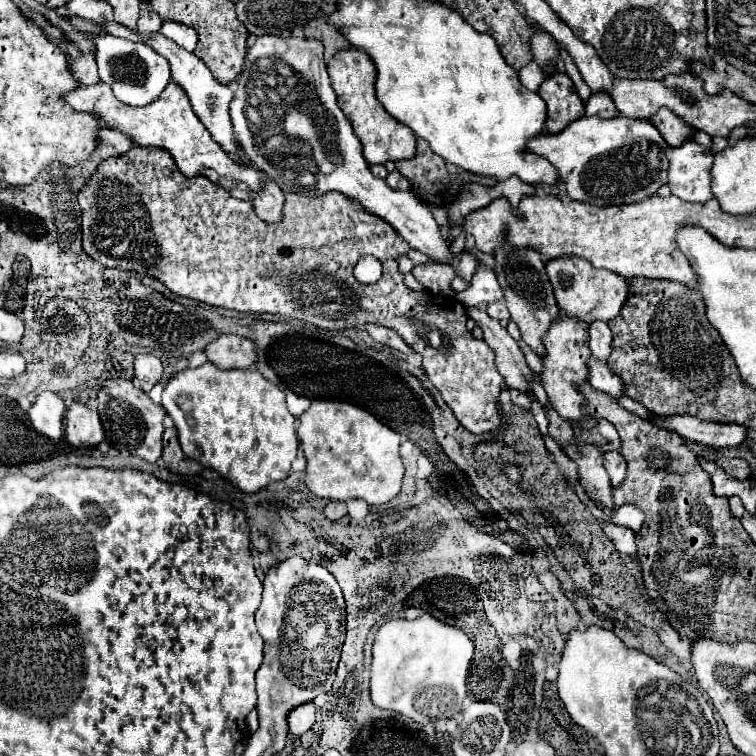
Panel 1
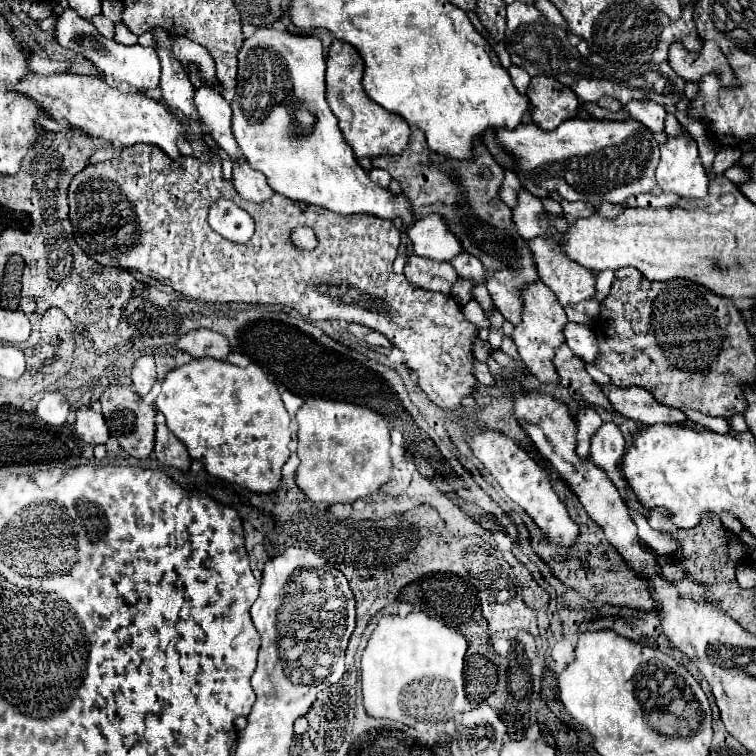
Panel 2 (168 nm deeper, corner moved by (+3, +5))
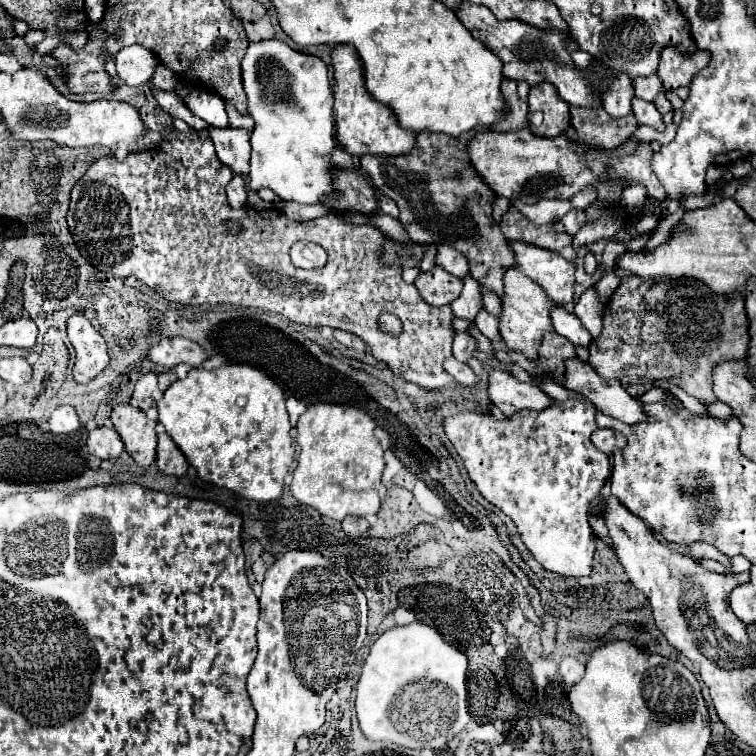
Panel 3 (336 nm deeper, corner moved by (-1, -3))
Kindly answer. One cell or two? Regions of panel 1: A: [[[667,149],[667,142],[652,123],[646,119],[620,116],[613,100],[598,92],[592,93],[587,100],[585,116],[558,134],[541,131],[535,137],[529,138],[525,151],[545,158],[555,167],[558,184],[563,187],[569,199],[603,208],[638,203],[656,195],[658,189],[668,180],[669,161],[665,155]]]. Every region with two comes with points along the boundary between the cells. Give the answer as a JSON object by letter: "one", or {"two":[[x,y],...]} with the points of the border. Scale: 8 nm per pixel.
{"A":{"two":[[585,116],[596,115],[603,118],[619,116]]}}

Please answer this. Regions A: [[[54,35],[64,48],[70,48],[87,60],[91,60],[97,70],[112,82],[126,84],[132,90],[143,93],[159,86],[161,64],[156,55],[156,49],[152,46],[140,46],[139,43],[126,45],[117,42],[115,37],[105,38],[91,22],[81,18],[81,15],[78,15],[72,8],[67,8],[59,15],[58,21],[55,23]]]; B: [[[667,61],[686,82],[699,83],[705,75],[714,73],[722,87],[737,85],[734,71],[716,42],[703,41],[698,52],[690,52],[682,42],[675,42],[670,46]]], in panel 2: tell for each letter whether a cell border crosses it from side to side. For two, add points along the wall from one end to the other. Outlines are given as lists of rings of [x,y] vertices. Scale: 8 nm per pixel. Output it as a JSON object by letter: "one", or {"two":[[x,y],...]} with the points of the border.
{"A":"one","B":"one"}

